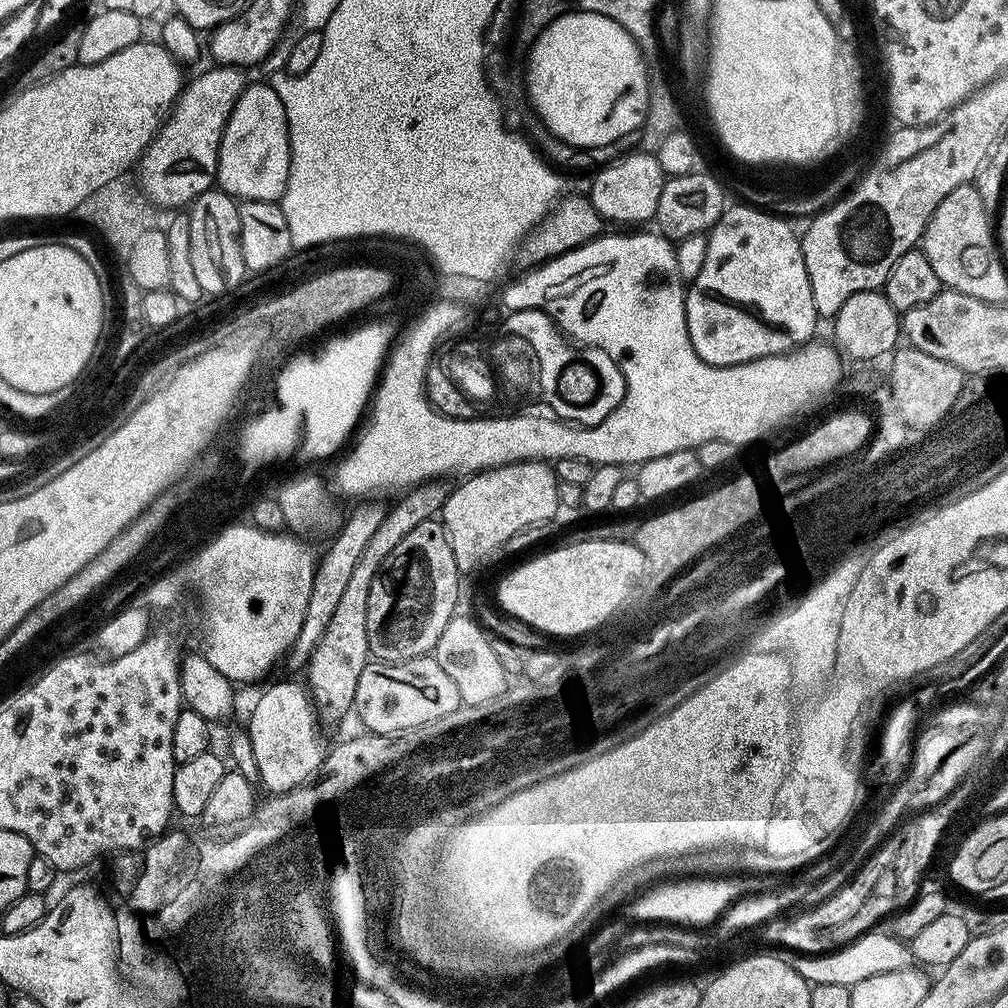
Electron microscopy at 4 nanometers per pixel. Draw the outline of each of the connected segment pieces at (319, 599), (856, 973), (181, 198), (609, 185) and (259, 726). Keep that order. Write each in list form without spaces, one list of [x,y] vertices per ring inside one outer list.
[[[364,502],[357,508],[356,512],[344,524],[340,534],[335,538],[332,546],[325,554],[323,560],[319,561],[316,567],[316,574],[312,580],[310,601],[307,602],[306,614],[303,618],[303,624],[299,628],[299,633],[288,649],[284,663],[292,670],[303,671],[317,649],[318,643],[322,640],[322,635],[330,624],[334,616],[335,607],[338,606],[339,599],[342,598],[343,591],[346,590],[347,583],[350,582],[350,576],[354,572],[354,566],[357,565],[358,558],[366,548],[366,543],[374,536],[374,531],[382,524],[387,509],[385,505],[376,504],[380,502]]]
[[[880,931],[866,932],[834,952],[793,955],[790,960],[792,969],[802,974],[802,978],[808,981],[809,985],[831,982],[837,986],[851,988],[853,984],[866,982],[866,978],[874,978],[874,974],[890,974],[894,970],[913,967],[911,947],[905,941],[903,944],[898,937]]]
[[[212,66],[212,69],[210,69],[209,72],[204,72],[201,76],[194,77],[189,84],[187,81],[187,83],[183,85],[180,99],[176,101],[172,111],[169,112],[168,119],[161,123],[160,130],[157,132],[155,138],[149,142],[148,151],[145,152],[138,161],[138,169],[140,168],[140,181],[138,181],[139,187],[142,189],[143,195],[147,196],[157,208],[161,210],[167,210],[167,208],[176,208],[172,210],[183,209],[180,208],[183,204],[184,207],[191,205],[193,200],[198,199],[200,195],[208,191],[209,188],[213,187],[213,185],[217,183],[216,167],[220,161],[220,143],[224,137],[224,131],[228,125],[230,114],[234,110],[234,106],[238,102],[238,98],[242,95],[246,87],[246,79],[244,80],[244,76],[246,76],[246,72],[245,69],[242,68],[233,68],[231,66]]]
[[[632,152],[621,160],[605,163],[595,173],[596,181],[592,184],[590,199],[593,207],[605,221],[613,220],[616,224],[644,226],[653,219],[658,210],[658,198],[662,198],[662,186],[665,174],[655,155],[647,156],[644,152]]]
[[[272,684],[256,700],[252,708],[252,717],[246,724],[246,731],[253,742],[255,761],[261,775],[260,784],[268,787],[269,793],[289,792],[300,785],[309,783],[321,771],[321,764],[326,755],[326,748],[320,745],[320,732],[316,729],[318,712],[314,701],[305,685]]]

